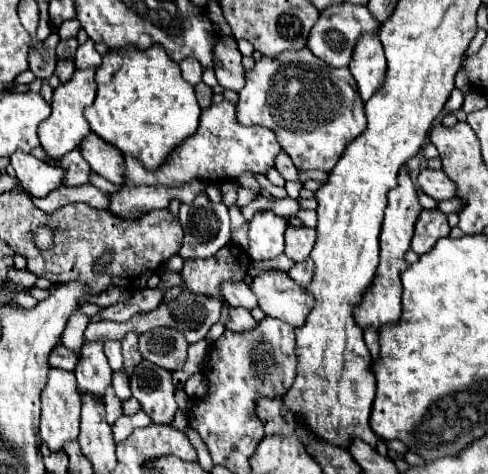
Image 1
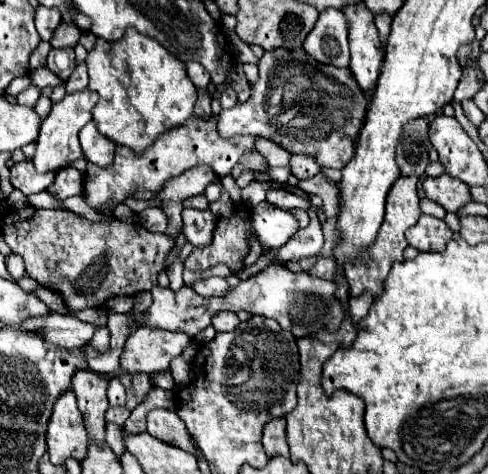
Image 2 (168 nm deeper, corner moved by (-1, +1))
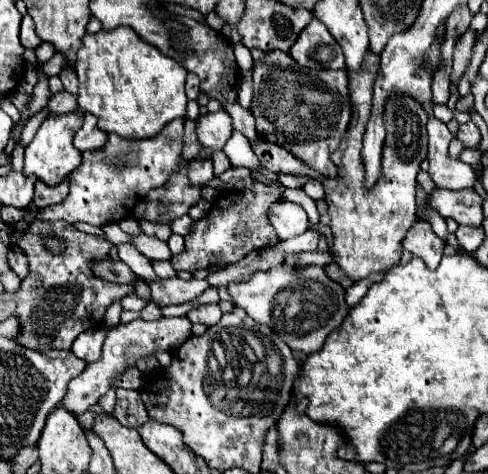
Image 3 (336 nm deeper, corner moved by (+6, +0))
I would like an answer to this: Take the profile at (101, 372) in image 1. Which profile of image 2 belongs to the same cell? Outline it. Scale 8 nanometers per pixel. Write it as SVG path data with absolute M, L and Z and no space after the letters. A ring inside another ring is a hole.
M85 368L83 372L75 372L73 384L71 384L77 396L77 404L83 414L87 432L97 442L105 440L105 412L109 408L107 386L109 382L105 380L105 376L89 368Z

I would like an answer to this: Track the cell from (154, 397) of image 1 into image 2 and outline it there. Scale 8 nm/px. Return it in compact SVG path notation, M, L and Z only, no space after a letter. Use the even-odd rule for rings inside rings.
M165 408L151 410L147 414L147 432L163 442L167 440L167 442L179 446L181 450L195 454L191 436L189 436L183 420L179 420L179 416L171 410L165 410Z

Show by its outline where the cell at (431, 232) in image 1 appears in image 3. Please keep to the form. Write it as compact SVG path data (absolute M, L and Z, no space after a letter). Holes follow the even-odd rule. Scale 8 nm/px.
M416 221L410 229L406 239L402 241L404 249L408 249L414 257L420 257L428 269L436 269L440 259L442 259L442 251L444 251L444 241L432 231L430 223L426 221Z

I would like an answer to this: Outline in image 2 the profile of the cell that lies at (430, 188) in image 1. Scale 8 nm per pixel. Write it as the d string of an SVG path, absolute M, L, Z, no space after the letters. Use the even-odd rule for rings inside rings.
M447 174L437 176L437 178L427 176L423 180L423 190L425 190L427 198L435 200L449 212L457 212L463 204L467 204L471 200L469 186L463 184L461 180L455 180L453 176L447 176Z

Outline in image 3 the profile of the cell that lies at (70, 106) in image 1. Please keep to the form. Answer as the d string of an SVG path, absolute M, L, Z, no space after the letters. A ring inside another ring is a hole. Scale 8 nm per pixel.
M78 113L48 117L40 125L36 137L32 139L32 143L24 151L24 171L22 173L24 175L36 175L40 181L44 181L50 187L62 183L82 163L80 151L76 151L74 145L72 145L72 137L80 129L82 121L84 121L84 117L78 115Z

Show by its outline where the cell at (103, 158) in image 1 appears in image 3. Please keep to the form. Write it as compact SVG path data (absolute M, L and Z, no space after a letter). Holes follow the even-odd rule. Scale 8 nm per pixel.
M76 107L74 111L84 115L84 125L74 135L74 147L78 151L96 151L96 149L100 149L106 143L106 133L102 129L98 129L96 117L92 117L90 113L84 113L80 107Z

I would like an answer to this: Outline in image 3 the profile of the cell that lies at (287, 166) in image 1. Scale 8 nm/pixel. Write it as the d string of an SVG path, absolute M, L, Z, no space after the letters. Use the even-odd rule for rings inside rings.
M230 103L226 107L226 111L232 117L234 129L240 131L240 133L244 133L250 141L254 141L256 139L256 129L254 129L254 117L252 117L252 113L248 113L246 109L242 109L238 103Z

